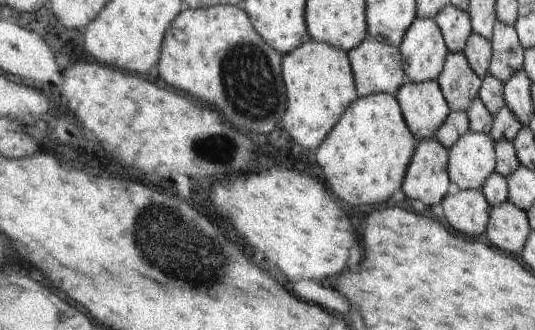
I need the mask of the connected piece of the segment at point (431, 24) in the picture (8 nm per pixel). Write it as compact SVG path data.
M417 17L400 46L402 67L413 83L437 81L450 50L441 27L435 19Z

